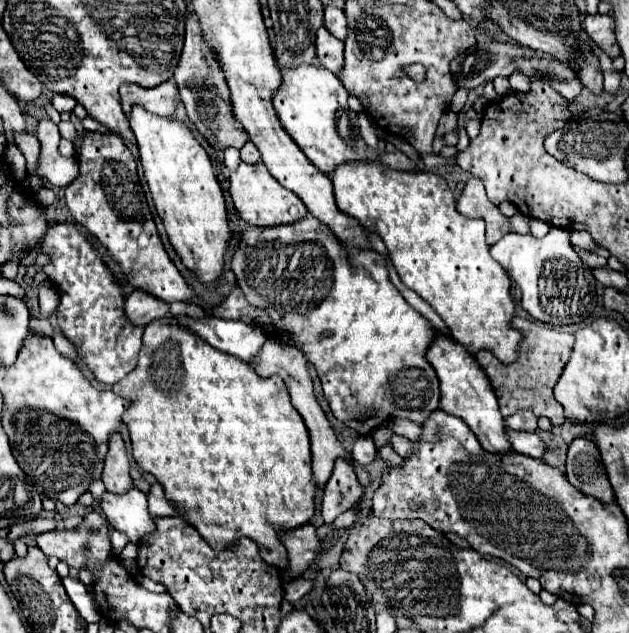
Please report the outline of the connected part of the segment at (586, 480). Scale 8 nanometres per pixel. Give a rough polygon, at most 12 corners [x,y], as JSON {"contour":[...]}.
{"contour":[[569,445],[567,481],[585,495],[613,503],[597,445]]}

